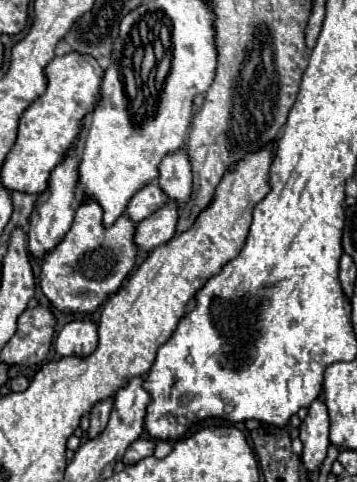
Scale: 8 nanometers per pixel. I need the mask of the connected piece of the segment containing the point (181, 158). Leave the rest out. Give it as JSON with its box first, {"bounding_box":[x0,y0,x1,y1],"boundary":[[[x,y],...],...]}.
{"bounding_box":[159,147,191,207],"boundary":[[[187,147],[177,149],[163,157],[159,165],[159,185],[167,193],[167,197],[175,199],[179,207],[189,199],[191,193],[191,163],[187,155]]]}

